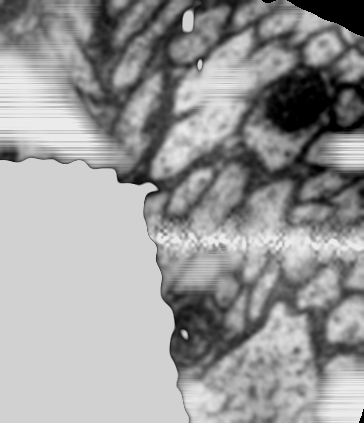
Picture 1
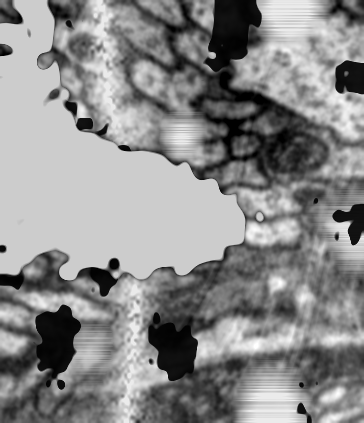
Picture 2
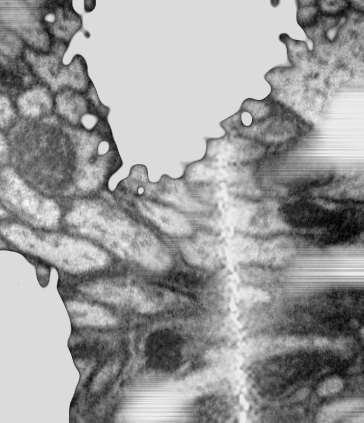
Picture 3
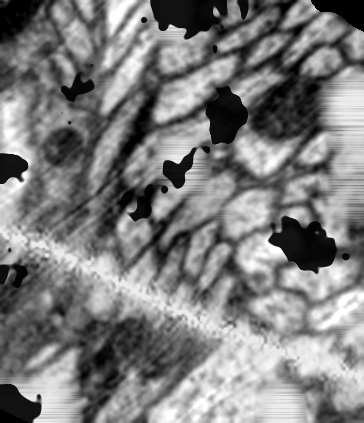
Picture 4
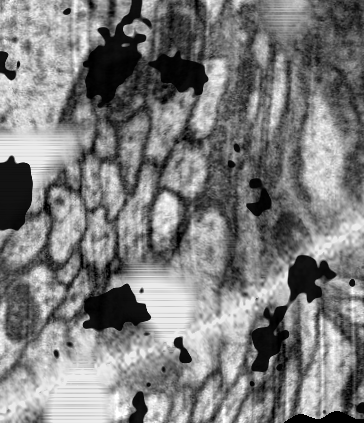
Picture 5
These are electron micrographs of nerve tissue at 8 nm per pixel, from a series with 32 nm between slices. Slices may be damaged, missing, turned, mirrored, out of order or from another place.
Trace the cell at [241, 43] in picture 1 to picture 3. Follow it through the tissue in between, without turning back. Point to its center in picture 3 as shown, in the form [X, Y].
[77, 257]

